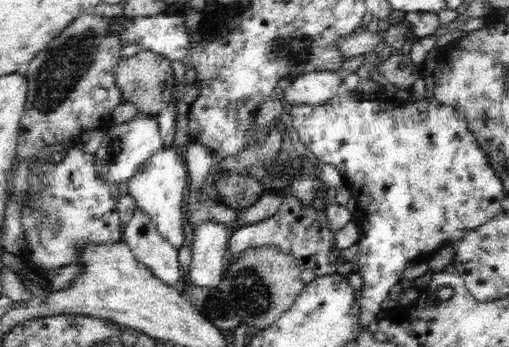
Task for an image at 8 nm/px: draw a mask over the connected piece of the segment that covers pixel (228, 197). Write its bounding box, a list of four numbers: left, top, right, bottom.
[214,173,265,211]

